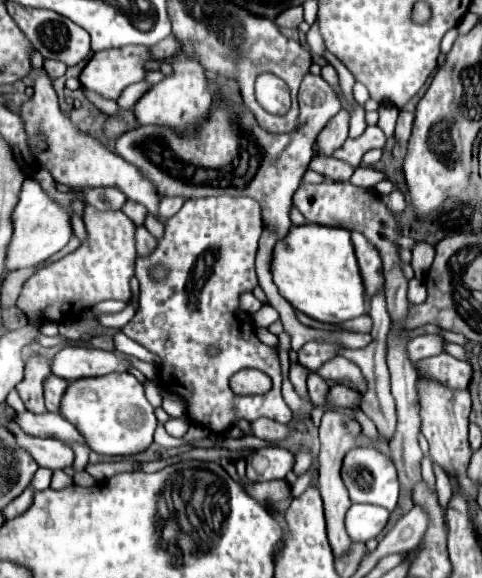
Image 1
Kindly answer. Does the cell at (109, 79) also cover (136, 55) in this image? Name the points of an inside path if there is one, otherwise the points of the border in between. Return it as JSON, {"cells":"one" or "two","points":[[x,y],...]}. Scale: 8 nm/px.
{"cells":"one","points":[[125,72]]}

